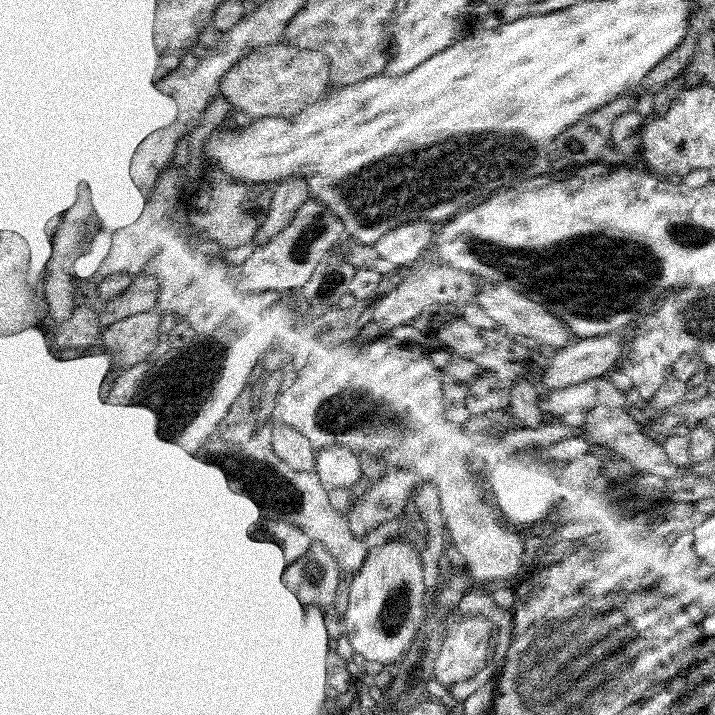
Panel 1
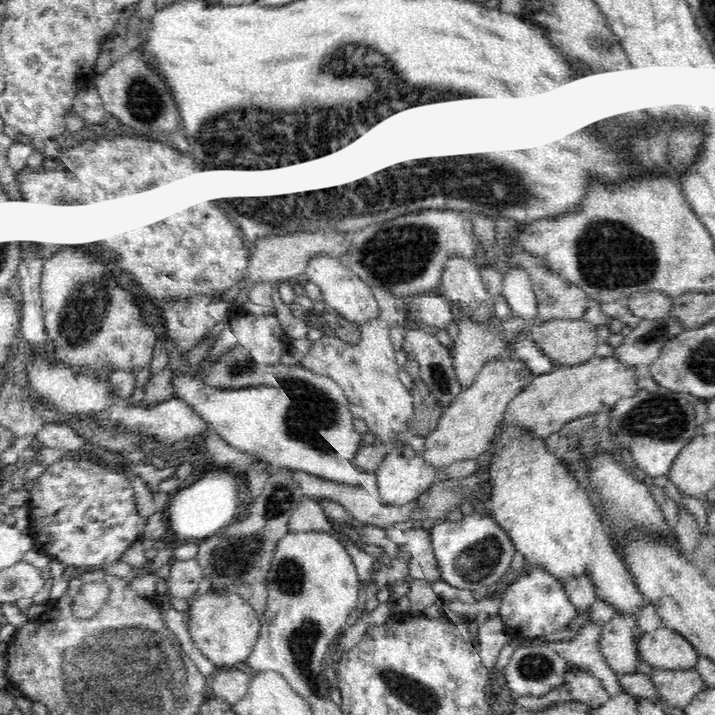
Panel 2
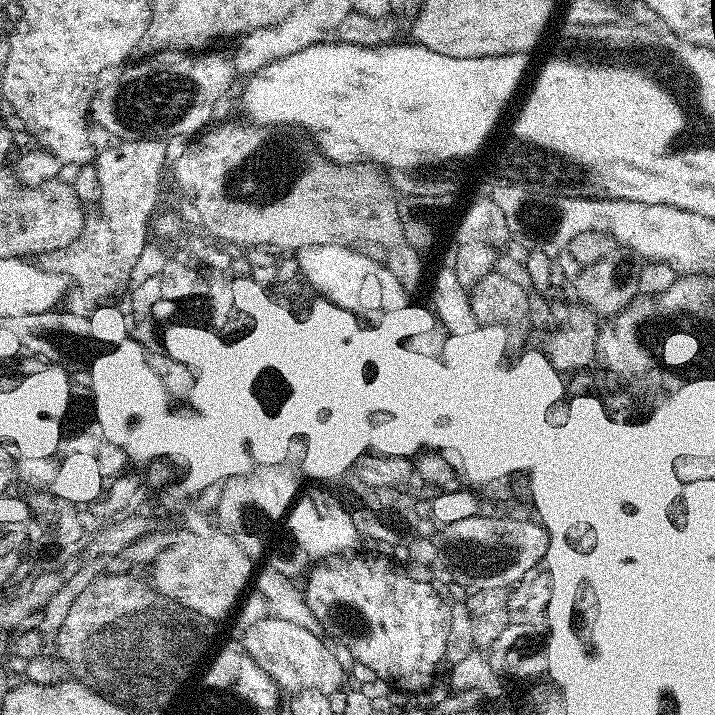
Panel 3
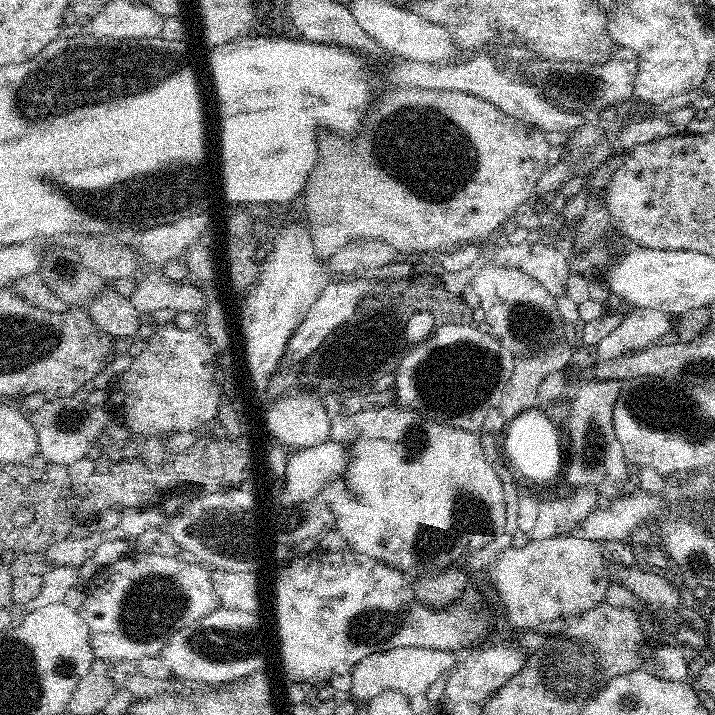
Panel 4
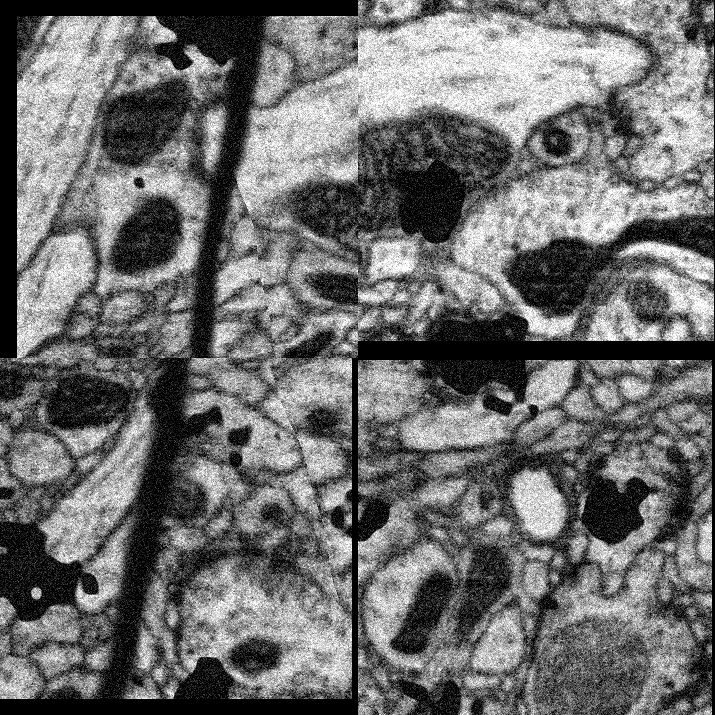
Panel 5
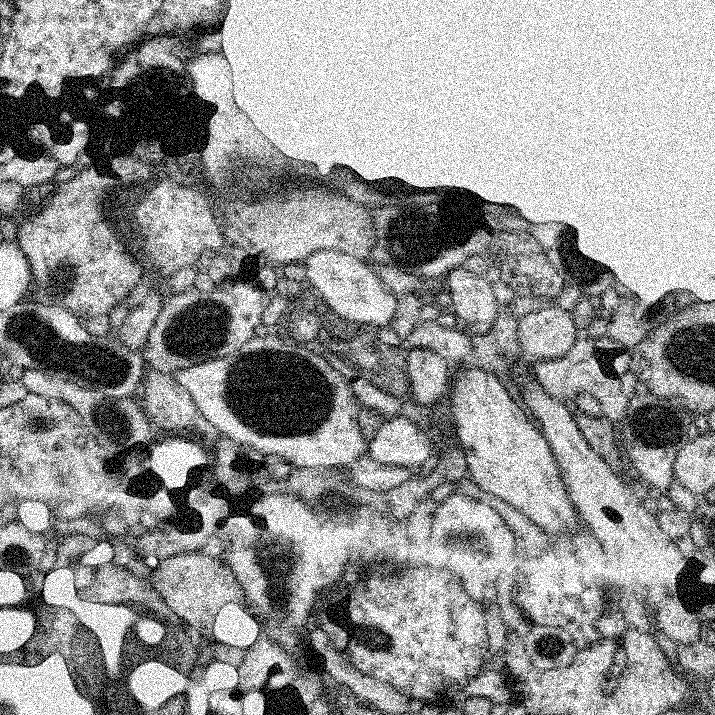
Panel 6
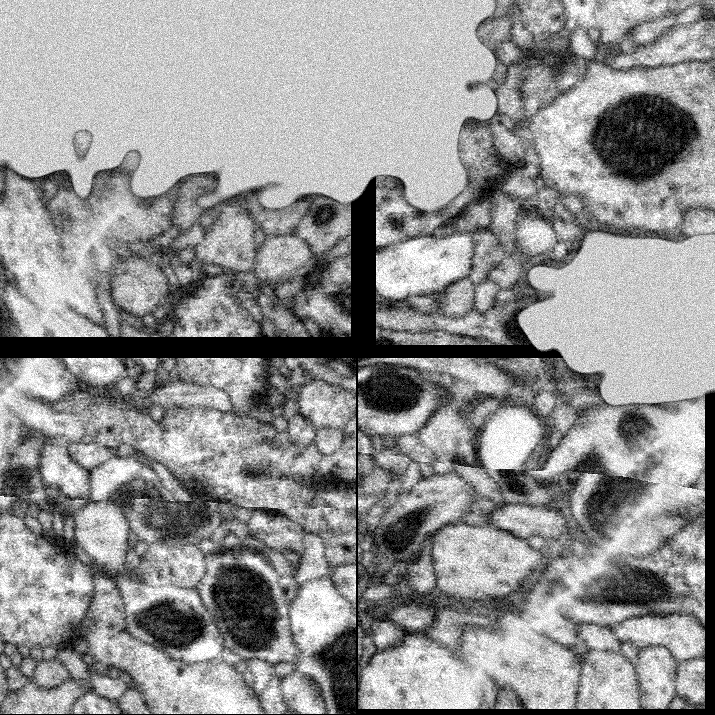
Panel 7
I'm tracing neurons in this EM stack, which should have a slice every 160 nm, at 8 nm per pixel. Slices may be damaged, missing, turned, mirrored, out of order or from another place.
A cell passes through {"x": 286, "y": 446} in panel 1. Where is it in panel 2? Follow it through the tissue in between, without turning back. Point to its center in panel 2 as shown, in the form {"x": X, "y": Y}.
{"x": 467, "y": 429}

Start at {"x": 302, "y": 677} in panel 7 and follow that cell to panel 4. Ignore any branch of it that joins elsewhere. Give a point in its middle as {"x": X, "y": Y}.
{"x": 94, "y": 688}

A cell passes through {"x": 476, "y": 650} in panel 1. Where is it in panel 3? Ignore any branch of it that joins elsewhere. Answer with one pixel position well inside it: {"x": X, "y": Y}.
{"x": 210, "y": 572}

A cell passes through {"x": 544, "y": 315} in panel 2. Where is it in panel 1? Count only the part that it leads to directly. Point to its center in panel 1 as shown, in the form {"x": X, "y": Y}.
{"x": 140, "y": 298}

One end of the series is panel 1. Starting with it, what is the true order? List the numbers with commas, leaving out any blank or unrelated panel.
1, 5, 2, 6, 3, 4, 7

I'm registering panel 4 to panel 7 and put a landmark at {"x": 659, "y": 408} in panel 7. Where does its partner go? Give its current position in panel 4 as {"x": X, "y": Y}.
{"x": 395, "y": 405}

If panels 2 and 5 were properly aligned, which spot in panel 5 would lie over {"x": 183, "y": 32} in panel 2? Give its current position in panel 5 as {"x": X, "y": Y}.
{"x": 511, "y": 50}

